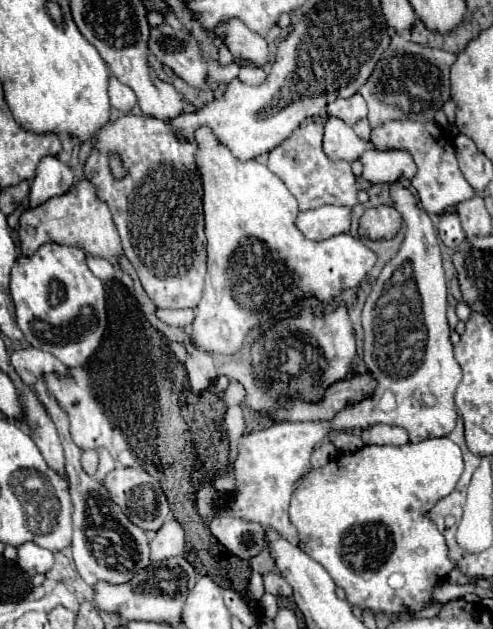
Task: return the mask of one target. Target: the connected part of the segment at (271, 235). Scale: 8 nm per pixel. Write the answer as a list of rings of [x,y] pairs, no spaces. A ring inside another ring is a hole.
[[[209,127],[195,129],[193,137],[187,139],[197,145],[195,163],[203,179],[203,215],[205,215],[205,237],[207,237],[207,277],[203,299],[195,309],[193,341],[197,347],[215,353],[235,353],[241,349],[245,335],[259,323],[287,311],[295,305],[297,297],[315,295],[329,303],[341,289],[359,285],[369,269],[375,265],[375,255],[363,245],[359,237],[347,233],[335,235],[325,241],[307,241],[295,227],[299,213],[295,197],[287,191],[283,181],[273,175],[263,163],[239,161],[233,153],[217,139]]]

